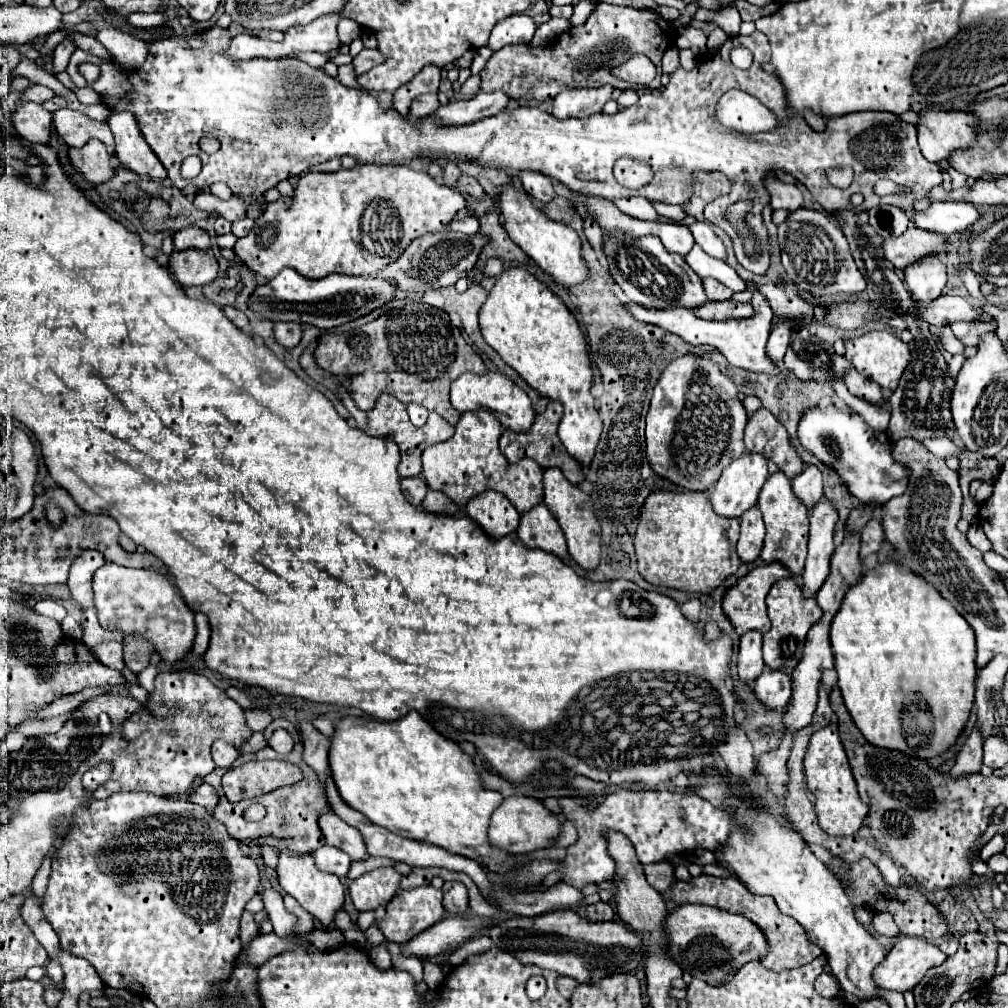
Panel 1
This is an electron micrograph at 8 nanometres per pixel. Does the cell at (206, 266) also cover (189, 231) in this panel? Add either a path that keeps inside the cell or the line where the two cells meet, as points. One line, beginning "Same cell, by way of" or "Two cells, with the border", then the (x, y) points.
Two cells, with the border (174, 251), (184, 251), (189, 249), (210, 251)

